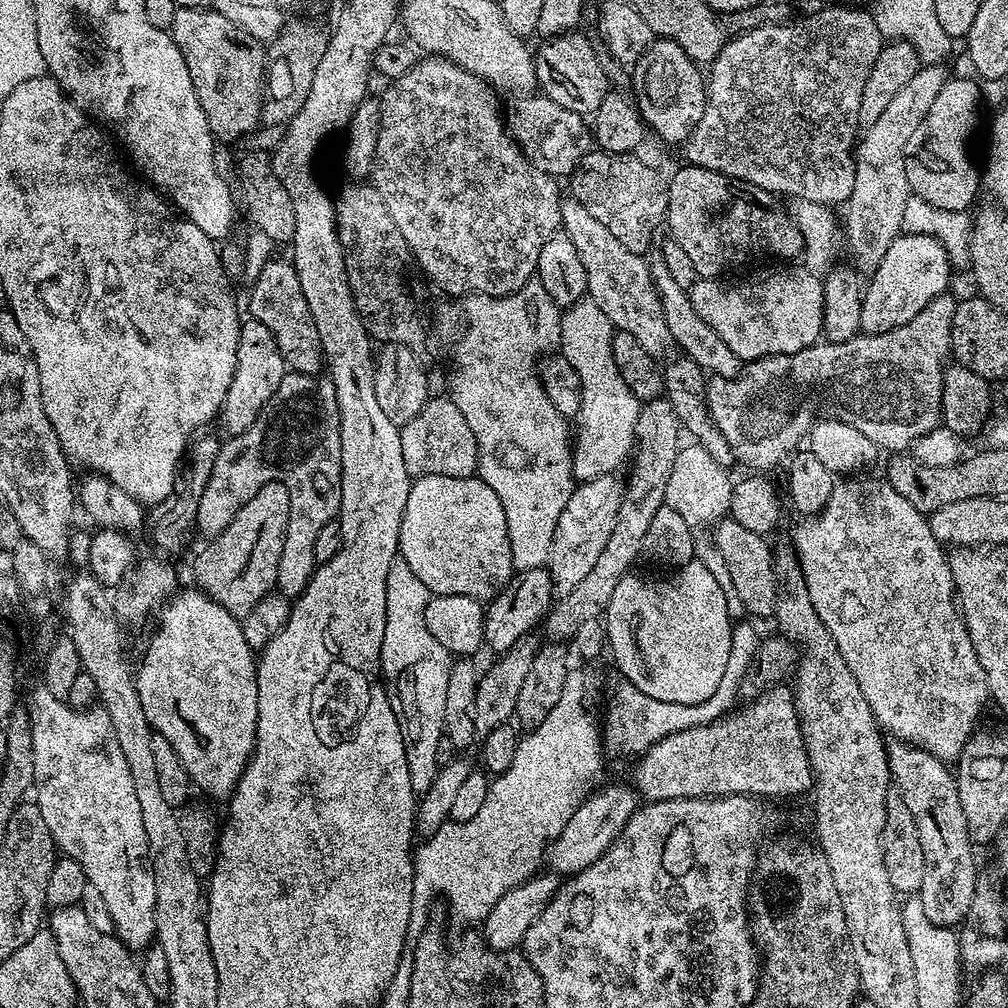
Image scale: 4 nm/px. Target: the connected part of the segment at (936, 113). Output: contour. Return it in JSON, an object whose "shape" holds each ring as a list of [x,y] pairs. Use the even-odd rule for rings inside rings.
{"shape":[[[949,78],[942,90],[938,90],[938,98],[934,98],[934,106],[930,106],[930,114],[924,120],[922,139],[919,141],[920,157],[917,160],[915,157],[910,168],[913,193],[930,202],[930,206],[938,206],[942,210],[968,212],[976,200],[976,191],[982,188],[982,168],[976,165],[972,157],[972,135],[976,132],[976,115],[980,112],[982,95],[981,85],[975,79],[972,80]]]}

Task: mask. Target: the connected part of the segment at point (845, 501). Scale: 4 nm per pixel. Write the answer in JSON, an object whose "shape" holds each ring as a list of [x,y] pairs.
{"shape":[[[844,478],[833,483],[832,493],[826,506],[815,516],[801,519],[799,521],[801,524],[792,532],[793,545],[791,544],[791,547],[800,562],[806,590],[810,590],[810,602],[814,602],[814,610],[818,610],[818,618],[822,618],[822,622],[826,626],[826,630],[830,630],[842,658],[846,658],[846,666],[850,666],[850,674],[854,674],[866,702],[870,702],[870,710],[881,729],[889,737],[905,740],[907,744],[913,744],[915,748],[926,750],[940,760],[959,761],[966,742],[972,737],[973,732],[977,731],[976,719],[979,718],[984,703],[989,703],[990,697],[986,670],[982,670],[982,662],[978,662],[978,654],[974,654],[974,646],[968,637],[964,618],[961,616],[959,608],[956,607],[956,587],[952,581],[948,556],[940,541],[934,538],[928,525],[928,516],[914,510],[914,506],[910,506],[910,502],[906,502],[906,498],[902,498],[902,494],[898,494],[898,490],[894,490],[894,486],[890,486],[887,479],[856,479],[860,478]]]}

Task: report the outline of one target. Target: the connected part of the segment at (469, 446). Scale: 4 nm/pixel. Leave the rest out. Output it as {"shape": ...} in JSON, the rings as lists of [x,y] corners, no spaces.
{"shape":[[[433,395],[410,418],[410,422],[399,425],[402,438],[402,462],[406,462],[408,475],[445,476],[446,478],[466,478],[477,475],[478,446],[476,435],[470,426],[466,426],[466,418],[462,418],[462,410],[447,395]]]}

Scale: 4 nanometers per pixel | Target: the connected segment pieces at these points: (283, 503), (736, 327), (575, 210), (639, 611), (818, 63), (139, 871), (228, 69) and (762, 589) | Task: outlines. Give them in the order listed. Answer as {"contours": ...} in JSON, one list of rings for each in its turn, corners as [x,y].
{"contours":[[[[277,480],[266,482],[246,506],[234,514],[230,526],[208,544],[192,560],[192,580],[218,606],[237,618],[243,618],[258,604],[262,597],[276,587],[278,558],[286,542],[286,526],[290,518],[290,494]]],[[[776,266],[773,272],[764,272],[761,276],[752,276],[741,284],[720,284],[716,278],[697,279],[690,289],[688,297],[692,309],[740,356],[741,361],[757,360],[763,356],[794,354],[798,350],[817,343],[823,333],[823,288],[824,281],[807,266]]],[[[574,198],[565,199],[560,209],[563,233],[574,242],[587,274],[587,297],[608,318],[617,331],[634,335],[651,356],[660,358],[673,347],[670,328],[666,325],[661,296],[652,278],[649,261],[634,254],[605,225]]],[[[694,558],[689,564],[683,564],[668,574],[665,580],[636,575],[626,575],[622,582],[618,582],[606,613],[606,644],[610,656],[612,652],[620,667],[619,675],[638,686],[642,694],[658,698],[658,702],[706,702],[706,698],[718,690],[718,682],[722,682],[722,673],[730,658],[730,634],[734,623],[734,617],[726,610],[726,597],[722,595],[711,567]]],[[[820,8],[817,12],[812,12],[809,16],[804,16],[799,20],[799,18],[793,19],[787,24],[780,24],[777,28],[771,28],[770,26],[762,26],[758,30],[750,30],[749,32],[742,32],[733,35],[723,46],[722,50],[718,54],[718,58],[712,61],[710,65],[710,71],[706,76],[706,97],[708,96],[708,101],[704,104],[704,113],[701,111],[699,113],[694,130],[689,134],[686,143],[683,145],[682,151],[685,152],[689,165],[698,168],[709,168],[715,172],[722,173],[723,176],[731,176],[733,180],[741,181],[752,188],[761,188],[767,192],[775,194],[780,198],[795,198],[798,200],[809,200],[810,202],[818,202],[819,204],[826,204],[829,206],[840,206],[848,201],[850,194],[852,193],[852,187],[854,186],[854,178],[856,177],[856,154],[854,149],[858,144],[858,132],[856,136],[856,128],[860,124],[860,103],[862,102],[862,86],[866,86],[866,78],[870,78],[870,69],[874,67],[874,62],[878,62],[878,54],[882,47],[882,37],[878,26],[876,25],[876,20],[872,17],[871,11],[864,10],[862,12],[858,8]]],[[[36,686],[28,700],[26,711],[34,740],[34,802],[42,810],[42,819],[63,855],[74,858],[86,874],[88,883],[102,894],[110,909],[114,934],[133,954],[143,953],[156,940],[156,895],[154,870],[148,853],[146,829],[142,826],[142,813],[130,779],[126,758],[118,747],[110,714],[99,706],[83,710],[54,698],[50,690]]],[[[177,8],[170,35],[178,50],[182,50],[182,58],[186,58],[186,70],[190,70],[190,82],[194,82],[198,102],[202,102],[202,110],[206,110],[206,122],[210,122],[213,137],[224,145],[250,135],[260,124],[260,111],[264,101],[266,52],[261,41],[234,26],[230,18],[212,8]]],[[[730,518],[721,519],[711,532],[710,539],[716,545],[716,552],[722,554],[726,570],[730,570],[730,582],[734,582],[734,591],[738,593],[738,598],[742,598],[745,613],[752,618],[771,617],[776,611],[778,595],[774,548],[767,544],[764,536],[754,534],[754,530],[746,530],[746,526],[738,526],[738,522]]]]}

